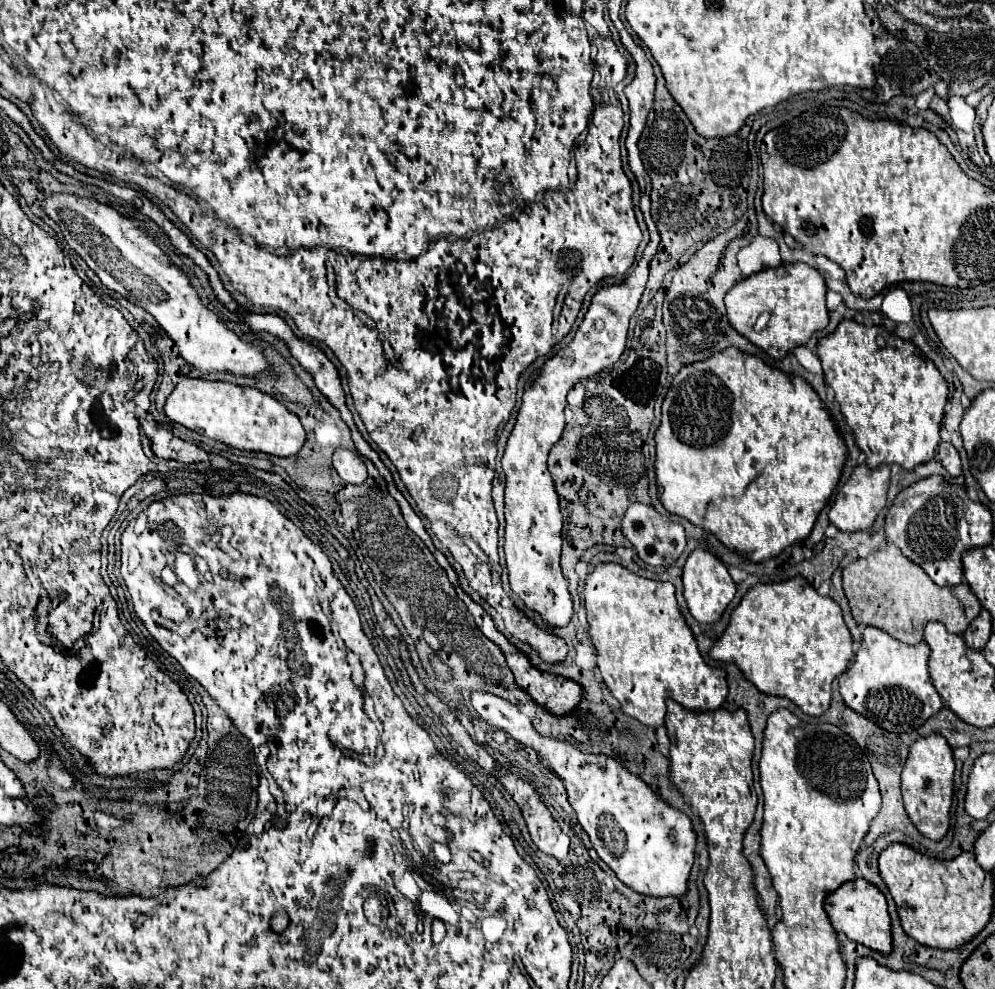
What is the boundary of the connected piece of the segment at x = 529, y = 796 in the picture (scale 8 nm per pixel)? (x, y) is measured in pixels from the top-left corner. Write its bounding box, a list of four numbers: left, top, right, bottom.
[499,776,569,860]

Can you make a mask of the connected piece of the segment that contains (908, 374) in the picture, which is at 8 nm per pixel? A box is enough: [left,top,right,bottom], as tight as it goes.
[817,320,947,470]

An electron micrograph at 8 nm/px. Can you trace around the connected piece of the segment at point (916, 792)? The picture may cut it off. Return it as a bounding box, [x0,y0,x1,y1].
[903,734,953,840]

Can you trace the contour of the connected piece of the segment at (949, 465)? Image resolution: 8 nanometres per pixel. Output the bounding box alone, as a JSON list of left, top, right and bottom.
[937,442,961,476]

